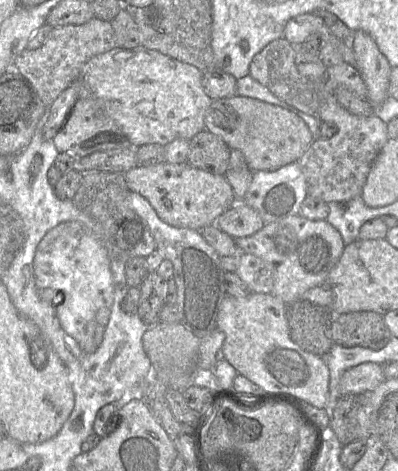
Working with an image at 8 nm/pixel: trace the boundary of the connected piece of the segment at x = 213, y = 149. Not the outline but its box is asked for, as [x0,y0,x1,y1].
[187,129,231,175]

